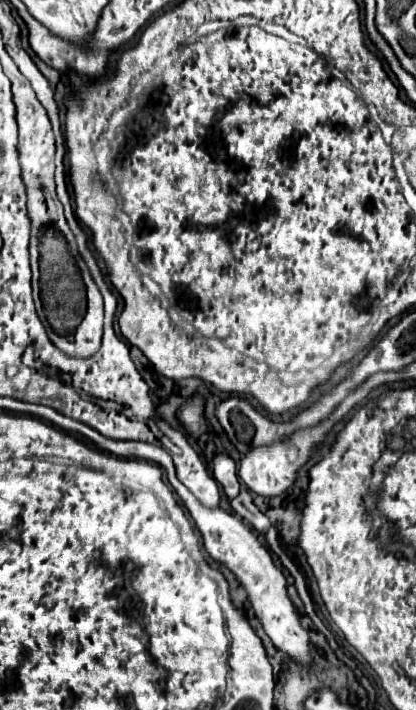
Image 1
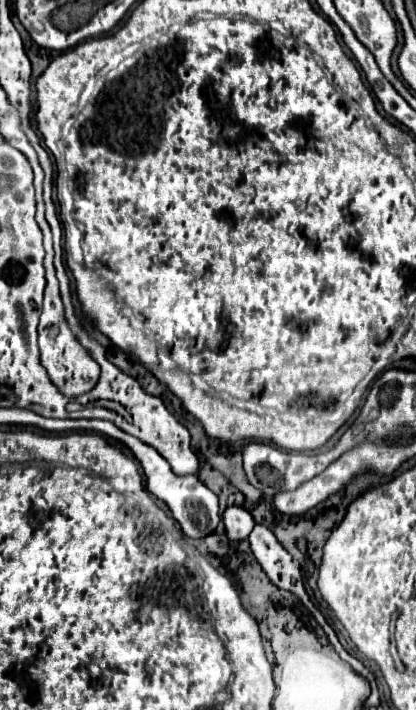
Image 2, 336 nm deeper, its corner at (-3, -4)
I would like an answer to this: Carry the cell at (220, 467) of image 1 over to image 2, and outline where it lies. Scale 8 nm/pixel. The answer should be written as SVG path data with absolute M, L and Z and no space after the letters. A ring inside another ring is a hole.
M230 506L224 512L224 524L226 524L226 536L234 542L240 542L250 536L256 522L248 510L240 506Z

